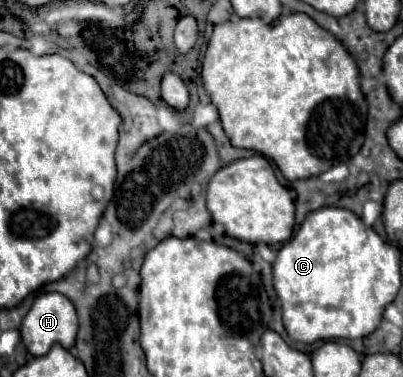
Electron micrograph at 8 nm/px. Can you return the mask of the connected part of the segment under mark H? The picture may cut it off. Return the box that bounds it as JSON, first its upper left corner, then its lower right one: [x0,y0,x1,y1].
[21,292,79,356]

